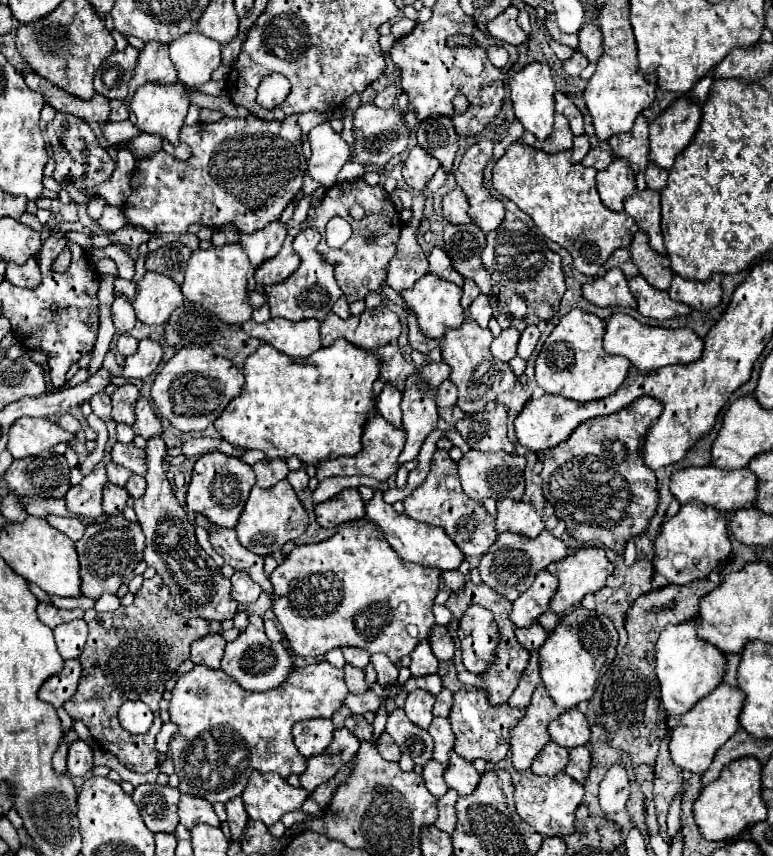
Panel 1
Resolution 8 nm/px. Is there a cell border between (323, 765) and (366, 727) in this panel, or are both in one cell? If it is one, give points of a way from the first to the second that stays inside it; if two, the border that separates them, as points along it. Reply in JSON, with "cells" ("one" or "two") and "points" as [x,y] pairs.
{"cells":"two","points":[[345,727],[354,736],[356,736],[358,740],[361,741]]}

